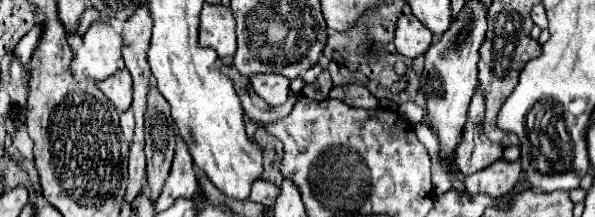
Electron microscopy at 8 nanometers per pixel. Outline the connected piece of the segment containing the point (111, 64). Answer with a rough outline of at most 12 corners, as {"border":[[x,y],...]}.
{"border":[[94,22],[74,54],[74,80],[100,82],[118,70],[122,38]]}

